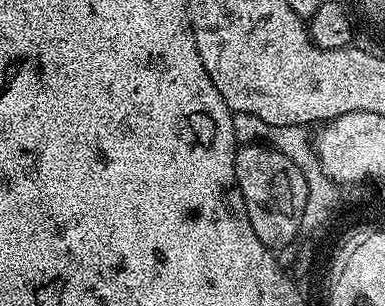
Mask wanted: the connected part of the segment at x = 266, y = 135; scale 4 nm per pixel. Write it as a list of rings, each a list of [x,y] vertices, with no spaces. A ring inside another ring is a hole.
[[[237,113],[232,118],[232,128],[235,131],[235,138],[238,145],[257,144],[264,142],[266,145],[272,146],[273,149],[282,152],[283,156],[287,156],[293,164],[303,173],[307,180],[307,201],[306,207],[303,208],[303,217],[300,226],[306,226],[307,223],[320,225],[323,221],[329,220],[330,211],[333,206],[340,202],[339,185],[331,181],[322,170],[317,158],[316,147],[310,131],[301,125],[285,125],[271,126],[264,124],[257,116],[250,116],[246,113]]]

